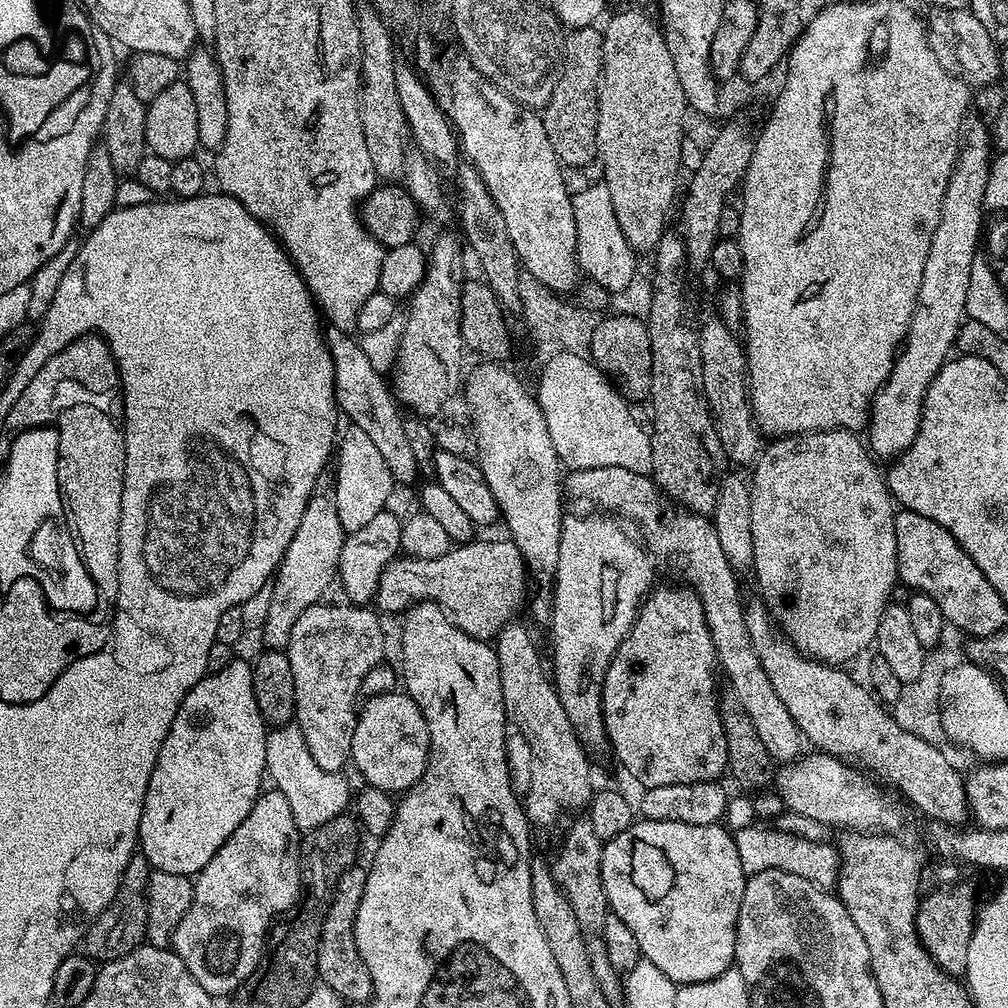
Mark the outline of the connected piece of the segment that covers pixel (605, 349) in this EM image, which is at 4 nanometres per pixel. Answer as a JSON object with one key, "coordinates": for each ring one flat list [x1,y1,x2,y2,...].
{"coordinates":[[605,315,601,324,594,330,592,341,589,344,589,353,592,363,601,372,611,377,615,387,629,401,648,400,652,377,652,351,650,350,648,325,641,317,639,320,636,316]]}

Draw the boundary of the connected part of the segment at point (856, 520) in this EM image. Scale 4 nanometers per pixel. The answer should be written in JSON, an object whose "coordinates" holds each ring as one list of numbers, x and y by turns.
{"coordinates":[[828,428,824,432,806,432,798,436,782,436,773,439,769,443,772,445,769,448,767,445,761,451,751,469,752,476,750,475,750,534,754,534,754,558,751,571,756,572,756,584,760,587,759,599,764,601,765,608,771,612,780,631,799,650,801,656,809,656,812,660,821,660,824,664,833,666,847,665,847,660,854,659,859,652,867,653,873,647,878,622,882,618,884,609,893,599,892,587,897,587,898,584,894,501,888,490,885,473,876,469,877,461,866,447,865,441,861,437,859,440,856,436,859,435,852,430]]}

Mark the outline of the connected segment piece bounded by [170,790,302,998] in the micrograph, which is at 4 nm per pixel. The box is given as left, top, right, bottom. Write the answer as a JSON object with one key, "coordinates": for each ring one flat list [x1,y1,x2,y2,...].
{"coordinates":[[275,790,261,791,259,798,254,802,254,806,250,810,250,814,246,814,246,818,242,818,242,826,238,826,238,830,234,830,234,834,230,834,230,838,226,838,226,842,218,850,218,854,214,854,214,858,210,858,210,862,206,862,204,869,196,873,192,886,192,901,190,902,190,910,186,910,186,914,182,918,182,922,178,922,178,926,172,932,171,950,176,952,178,958,186,964,186,969,190,972,202,989,206,990,209,995,215,998,227,997,236,991,240,984,260,965,260,957,264,954,264,946,268,938,268,933,274,921,287,908,291,908,296,902,297,896,300,895,300,841,302,839,302,829,294,822,294,810,290,810,290,802,286,802,286,794]]}

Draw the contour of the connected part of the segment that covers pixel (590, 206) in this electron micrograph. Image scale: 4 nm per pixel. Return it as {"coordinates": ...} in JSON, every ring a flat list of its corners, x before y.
{"coordinates":[[596,182,581,192,573,191,572,210,574,212,574,226,576,227,576,262,581,273,584,272,600,288,608,292,624,292,632,284,636,276,637,253,626,242,622,230,618,226,618,220,614,218,614,206,610,202,610,190,603,182]]}

